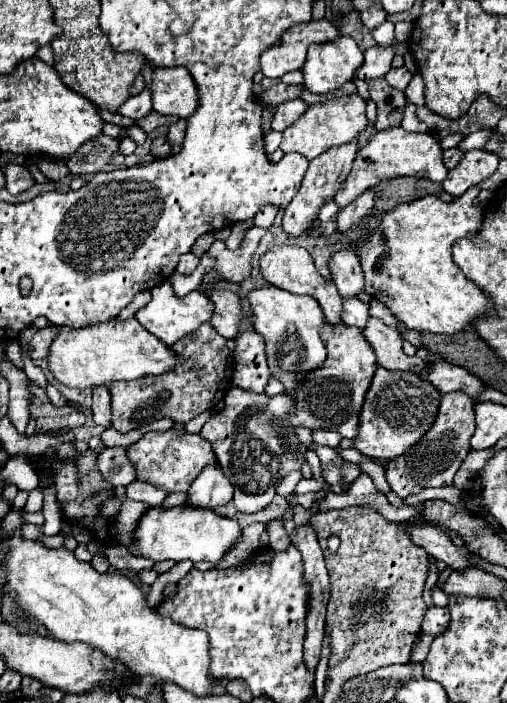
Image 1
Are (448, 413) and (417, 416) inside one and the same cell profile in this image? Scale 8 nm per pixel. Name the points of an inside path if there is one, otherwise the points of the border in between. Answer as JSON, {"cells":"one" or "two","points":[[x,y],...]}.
{"cells":"two","points":[[385,465],[393,458],[407,454],[431,430],[433,424],[435,424],[436,415],[439,413],[442,395]]}

